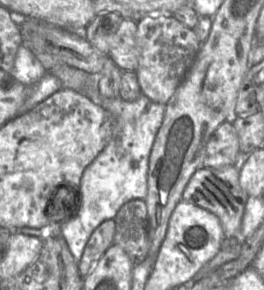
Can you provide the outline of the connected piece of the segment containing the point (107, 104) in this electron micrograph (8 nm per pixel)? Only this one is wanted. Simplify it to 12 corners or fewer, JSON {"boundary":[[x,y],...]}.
{"boundary":[[101,97],[112,136],[57,222],[77,263],[91,234],[146,199],[165,105]]}

